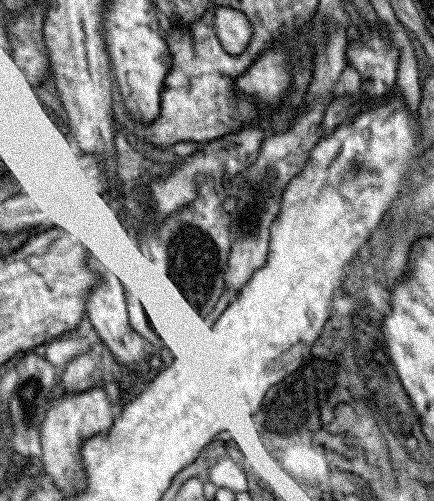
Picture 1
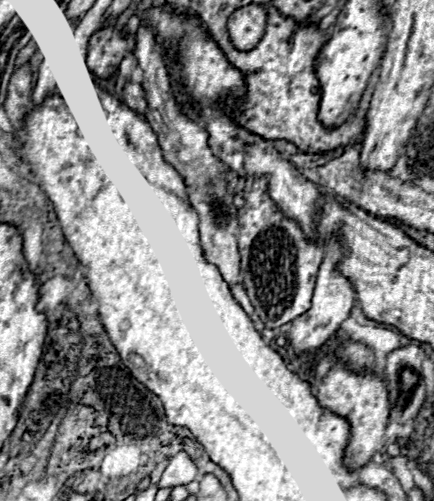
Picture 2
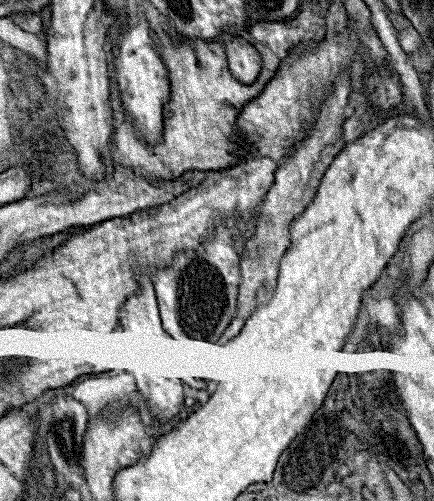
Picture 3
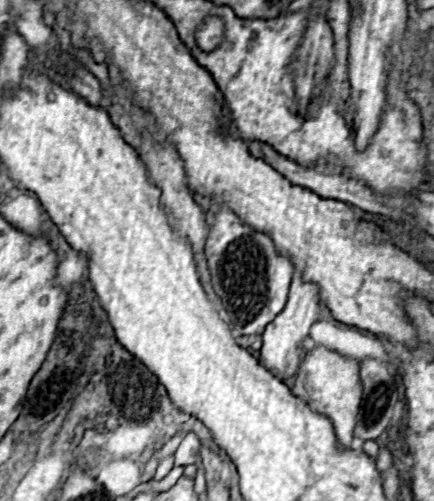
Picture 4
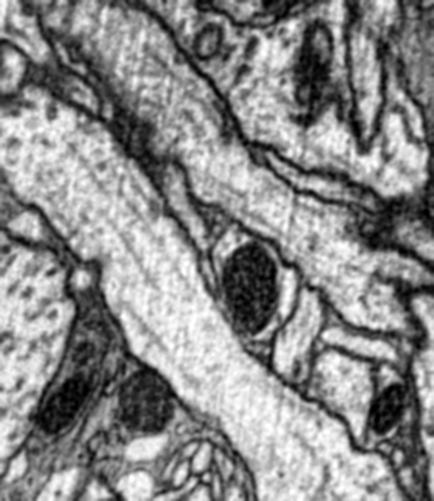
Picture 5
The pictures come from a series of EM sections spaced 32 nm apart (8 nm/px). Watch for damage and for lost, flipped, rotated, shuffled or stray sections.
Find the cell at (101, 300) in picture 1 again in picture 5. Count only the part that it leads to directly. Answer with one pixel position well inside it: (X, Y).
(292, 360)

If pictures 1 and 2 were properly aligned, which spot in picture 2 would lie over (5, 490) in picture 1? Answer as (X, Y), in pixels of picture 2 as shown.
(418, 472)

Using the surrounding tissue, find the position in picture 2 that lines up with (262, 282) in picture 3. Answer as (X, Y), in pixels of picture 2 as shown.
(214, 240)

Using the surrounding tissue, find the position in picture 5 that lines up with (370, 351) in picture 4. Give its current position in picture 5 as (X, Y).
(380, 353)

